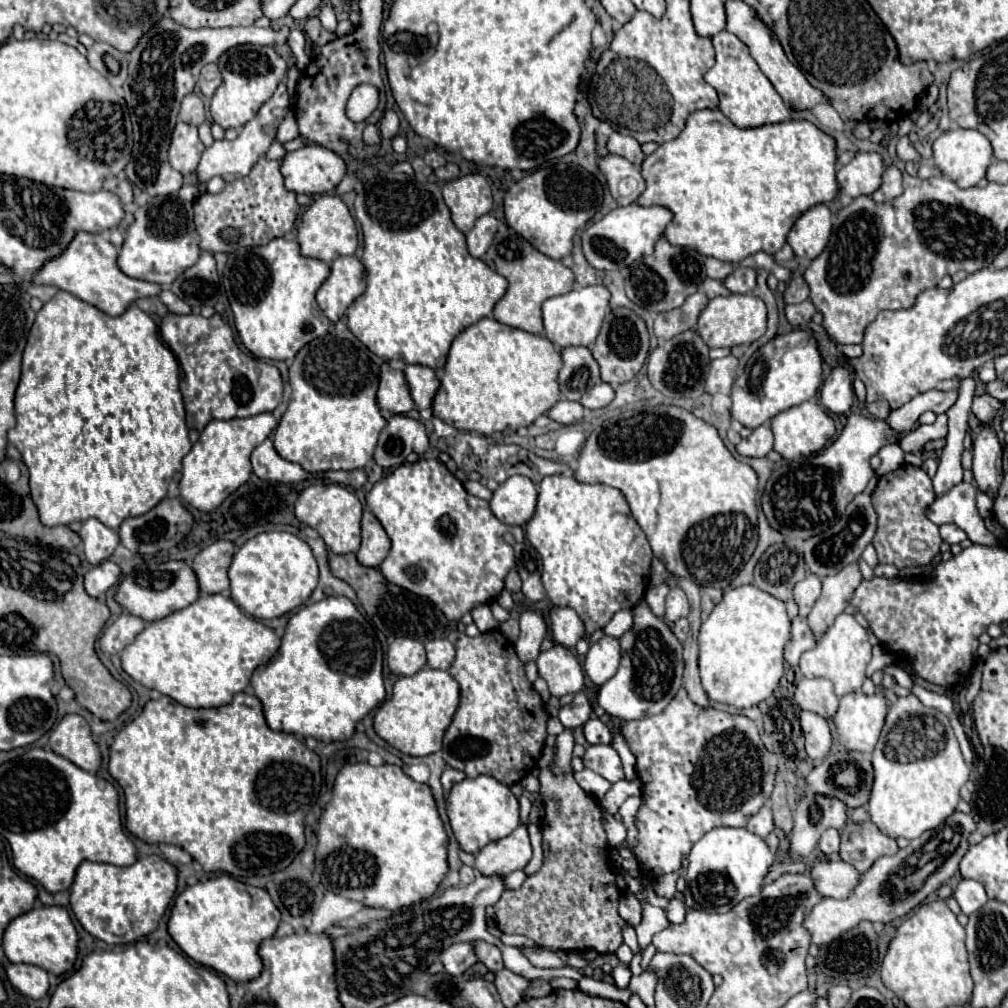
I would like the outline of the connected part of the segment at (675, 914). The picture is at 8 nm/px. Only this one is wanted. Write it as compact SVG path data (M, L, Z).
M671 899L671 903L669 903L669 909L667 909L667 919L671 921L671 923L683 923L683 919L685 919L685 905L683 905L683 901L679 901L679 899Z

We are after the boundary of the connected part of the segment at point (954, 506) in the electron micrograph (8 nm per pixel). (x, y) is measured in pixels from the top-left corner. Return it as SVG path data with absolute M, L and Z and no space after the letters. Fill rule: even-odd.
M959 483L949 493L935 499L935 503L927 509L927 517L937 525L953 523L961 527L969 535L971 543L995 545L997 537L985 529L983 519L975 505L975 495L977 495L975 485Z

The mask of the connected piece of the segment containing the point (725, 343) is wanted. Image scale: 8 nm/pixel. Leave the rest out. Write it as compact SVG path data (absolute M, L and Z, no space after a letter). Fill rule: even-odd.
M753 293L715 297L701 313L697 331L709 347L733 347L741 343L753 343L767 331L767 307L763 299L755 297Z

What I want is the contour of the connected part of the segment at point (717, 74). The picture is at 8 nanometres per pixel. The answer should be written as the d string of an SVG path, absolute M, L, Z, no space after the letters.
M721 31L713 37L713 47L717 51L715 65L705 73L705 81L719 93L719 109L737 127L761 127L771 123L783 123L791 119L791 109L783 103L771 81L763 75L757 61L751 57L747 45L739 41L733 33Z

